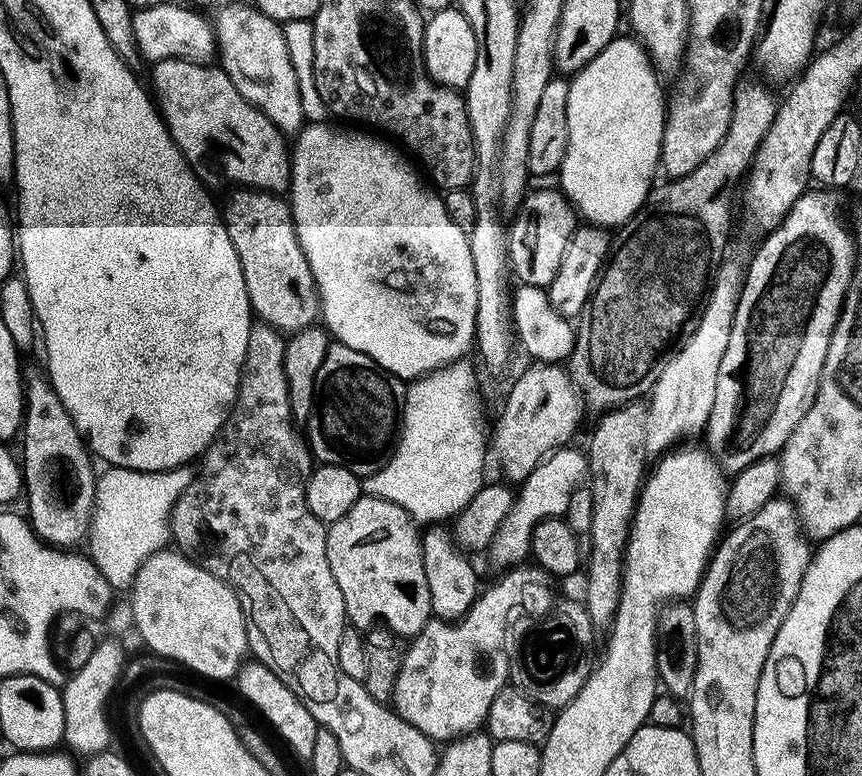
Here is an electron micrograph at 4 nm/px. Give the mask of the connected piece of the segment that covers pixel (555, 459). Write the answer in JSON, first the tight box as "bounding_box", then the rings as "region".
{"bounding_box":[489,446,589,562],"region":[[[565,446],[548,456],[543,463],[532,471],[521,483],[520,492],[517,491],[513,499],[510,514],[506,516],[506,521],[498,530],[498,534],[492,539],[492,547],[489,548],[489,555],[493,558],[502,558],[504,560],[514,560],[510,562],[525,561],[531,553],[533,530],[543,520],[557,519],[563,517],[569,508],[570,497],[576,492],[576,489],[587,479],[589,473],[589,459],[582,451],[574,450],[575,447]]]}

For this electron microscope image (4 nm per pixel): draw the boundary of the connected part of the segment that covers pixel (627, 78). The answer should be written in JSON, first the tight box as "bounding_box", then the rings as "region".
{"bounding_box":[558,38,666,230],"region":[[[635,38],[611,40],[589,64],[571,77],[570,98],[566,102],[568,145],[560,163],[558,188],[589,225],[605,230],[623,226],[644,207],[648,199],[654,184],[652,175],[658,172],[666,119],[666,100],[664,104],[659,78],[651,56]]]}

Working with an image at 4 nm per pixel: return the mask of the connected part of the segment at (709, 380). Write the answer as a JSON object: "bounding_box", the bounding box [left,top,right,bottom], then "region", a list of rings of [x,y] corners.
{"bounding_box":[645,260,746,458],"region":[[[727,260],[715,269],[695,330],[685,340],[683,347],[665,361],[662,374],[649,395],[645,442],[649,457],[658,458],[665,455],[678,443],[685,441],[682,439],[698,432],[703,433],[708,425],[717,390],[718,369],[727,343],[730,342],[730,330],[733,328],[733,318],[737,312],[746,275],[742,264]]]}

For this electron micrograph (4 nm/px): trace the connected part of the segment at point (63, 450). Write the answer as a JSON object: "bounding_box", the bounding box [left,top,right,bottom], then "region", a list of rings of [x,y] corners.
{"bounding_box":[22,367,97,550],"region":[[[43,367],[32,368],[23,373],[24,377],[24,456],[22,469],[24,488],[26,489],[27,518],[33,531],[45,544],[59,549],[72,550],[89,539],[92,530],[93,512],[95,510],[97,470],[92,469],[93,453],[85,437],[81,436],[78,426],[71,414],[62,406],[62,398],[54,390],[47,371]]]}

